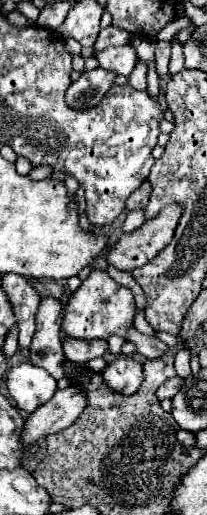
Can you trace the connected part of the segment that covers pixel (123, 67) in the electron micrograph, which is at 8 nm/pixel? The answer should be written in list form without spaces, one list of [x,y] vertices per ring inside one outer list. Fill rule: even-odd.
[[[132,45],[128,47],[108,47],[100,55],[96,55],[100,67],[106,71],[114,71],[116,75],[130,75],[136,65],[136,51]]]

